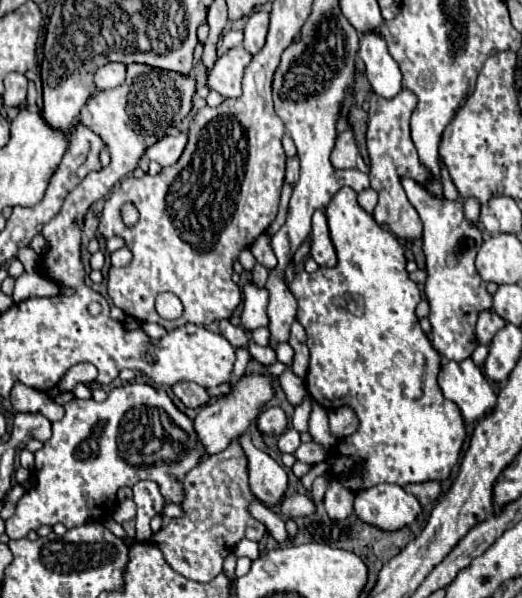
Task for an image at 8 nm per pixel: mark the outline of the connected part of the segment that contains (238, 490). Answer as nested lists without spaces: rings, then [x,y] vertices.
[[[233,440],[225,452],[205,458],[185,474],[181,502],[183,516],[171,518],[153,540],[173,570],[195,582],[211,582],[223,570],[225,556],[235,550],[241,538],[263,538],[265,526],[249,514],[249,504],[253,500],[257,498],[251,494],[247,482],[247,454],[239,440]]]

